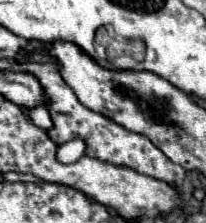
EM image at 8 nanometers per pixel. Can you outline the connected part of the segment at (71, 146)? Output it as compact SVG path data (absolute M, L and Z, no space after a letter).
M72 139L66 143L66 161L64 163L74 163L86 153L86 141L84 139Z

